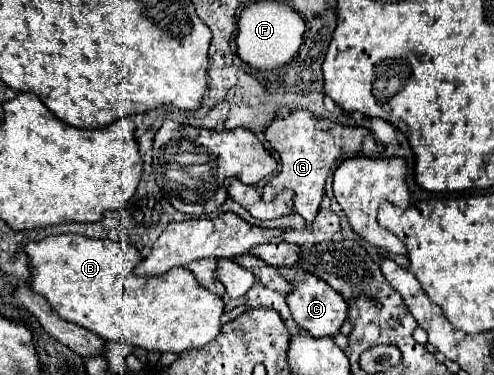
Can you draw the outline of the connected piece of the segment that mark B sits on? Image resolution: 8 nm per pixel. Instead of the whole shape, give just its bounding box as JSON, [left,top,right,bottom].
[24,234,224,354]

